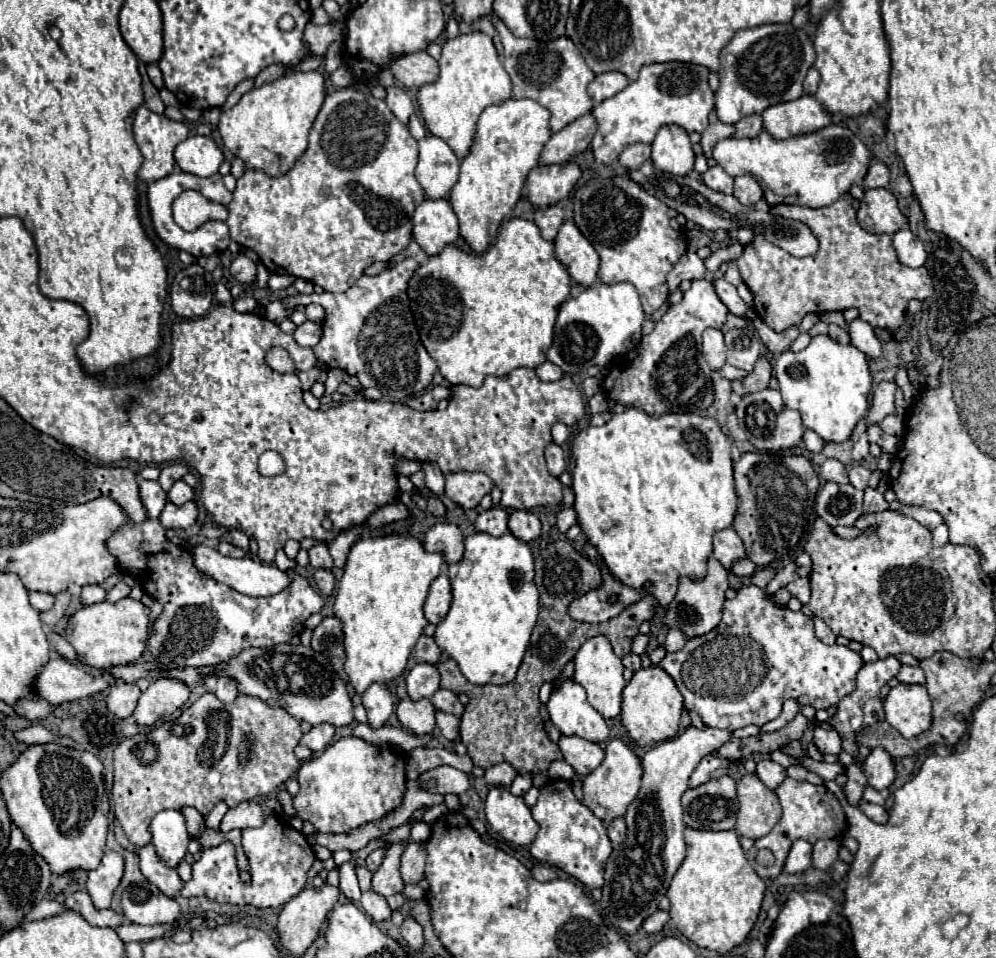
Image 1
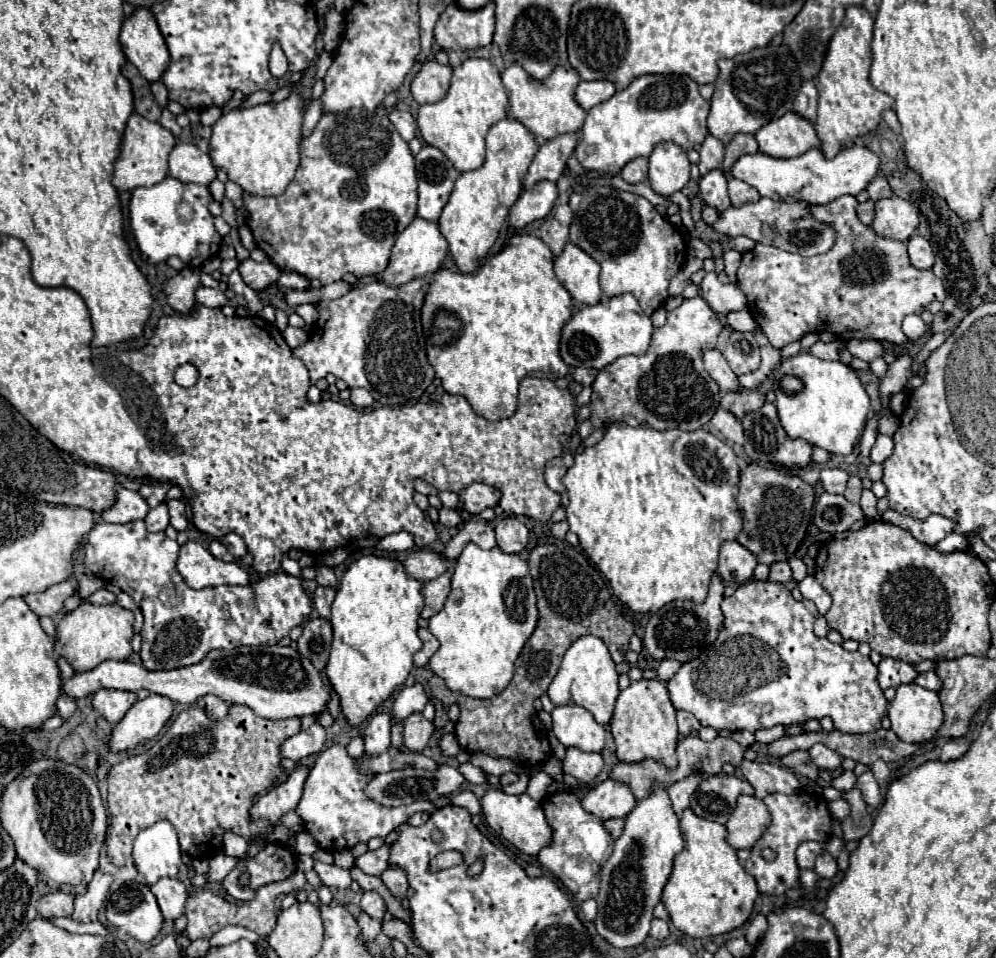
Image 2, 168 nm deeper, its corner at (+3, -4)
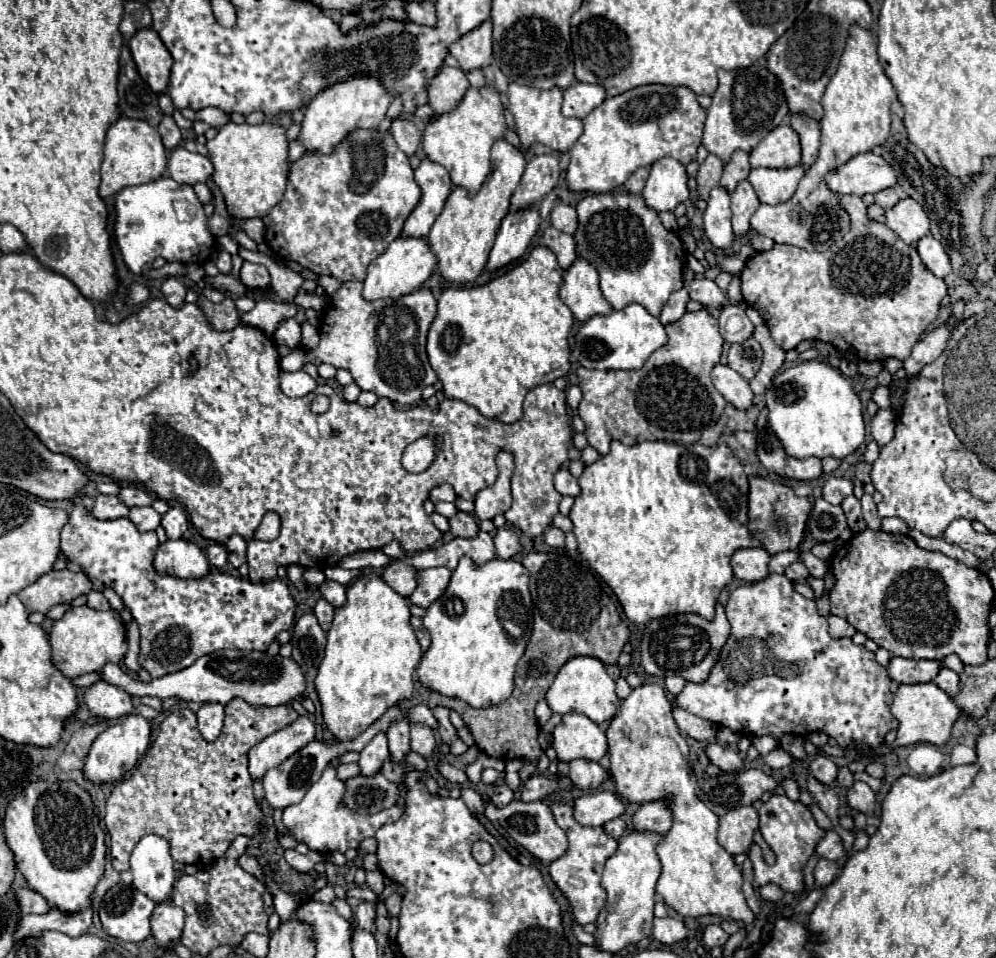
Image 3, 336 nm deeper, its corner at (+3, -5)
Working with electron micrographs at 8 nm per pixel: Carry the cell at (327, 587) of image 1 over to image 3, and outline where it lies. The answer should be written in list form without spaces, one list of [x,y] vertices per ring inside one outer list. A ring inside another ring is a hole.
[[[319,599],[313,611],[315,611],[317,619],[319,619],[319,625],[321,625],[321,629],[323,629],[323,631],[329,631],[331,623],[333,623],[333,615],[335,615],[335,609],[333,609],[333,607],[331,607],[331,605],[329,605],[325,599]]]

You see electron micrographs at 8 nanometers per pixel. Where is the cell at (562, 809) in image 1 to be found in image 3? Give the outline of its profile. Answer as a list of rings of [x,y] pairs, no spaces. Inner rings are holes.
[[[557,803],[551,809],[553,809],[557,825],[569,837],[569,851],[563,857],[559,857],[557,861],[551,863],[551,869],[549,869],[551,879],[557,883],[557,887],[563,891],[563,895],[573,905],[575,919],[581,925],[595,923],[597,915],[603,909],[605,899],[607,899],[607,893],[603,891],[603,885],[601,885],[601,873],[603,873],[605,861],[617,851],[617,841],[611,835],[607,835],[603,831],[603,827],[583,827],[583,825],[579,825],[573,817],[573,809],[567,803]]]

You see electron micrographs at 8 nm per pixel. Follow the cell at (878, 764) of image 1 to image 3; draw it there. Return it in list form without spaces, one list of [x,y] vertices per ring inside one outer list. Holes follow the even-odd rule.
[[[855,781],[855,785],[849,787],[849,791],[847,791],[847,805],[855,811],[861,811],[861,813],[873,811],[873,807],[875,807],[873,789],[863,781]]]

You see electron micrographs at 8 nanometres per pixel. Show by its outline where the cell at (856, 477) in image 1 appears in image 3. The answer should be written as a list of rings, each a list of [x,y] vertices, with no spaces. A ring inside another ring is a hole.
[[[849,495],[843,503],[841,503],[843,511],[845,511],[845,517],[847,517],[847,523],[851,529],[855,531],[863,531],[865,529],[865,521],[863,521],[863,515],[861,515],[861,503],[855,495]]]

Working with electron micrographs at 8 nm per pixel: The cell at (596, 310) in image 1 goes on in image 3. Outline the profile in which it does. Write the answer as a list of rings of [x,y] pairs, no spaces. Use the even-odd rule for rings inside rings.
[[[631,303],[621,311],[611,311],[609,315],[595,315],[583,323],[575,335],[571,355],[579,365],[587,369],[623,369],[635,371],[643,367],[653,351],[667,343],[667,333],[663,323],[649,315],[643,305]]]

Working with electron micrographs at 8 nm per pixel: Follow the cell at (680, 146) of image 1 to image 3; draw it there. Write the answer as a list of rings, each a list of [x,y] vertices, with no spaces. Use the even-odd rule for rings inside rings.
[[[669,157],[655,161],[641,195],[653,211],[673,211],[689,197],[685,167]]]

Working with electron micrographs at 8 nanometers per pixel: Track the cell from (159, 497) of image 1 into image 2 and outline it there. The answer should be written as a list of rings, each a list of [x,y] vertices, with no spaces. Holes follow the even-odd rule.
[[[119,486],[117,502],[107,512],[103,512],[103,520],[113,524],[127,524],[127,522],[143,520],[147,512],[149,512],[149,504],[139,492]]]

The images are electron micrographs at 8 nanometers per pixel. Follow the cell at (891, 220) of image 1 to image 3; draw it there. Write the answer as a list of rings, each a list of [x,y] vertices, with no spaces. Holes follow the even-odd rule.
[[[903,199],[895,207],[885,211],[887,227],[893,229],[905,243],[915,245],[929,233],[929,217],[915,199]]]

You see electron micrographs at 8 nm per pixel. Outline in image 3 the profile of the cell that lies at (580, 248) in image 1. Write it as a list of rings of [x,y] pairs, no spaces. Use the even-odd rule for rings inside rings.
[[[577,259],[564,271],[561,301],[571,309],[577,323],[585,323],[591,315],[613,311],[601,293],[597,270],[584,259]]]

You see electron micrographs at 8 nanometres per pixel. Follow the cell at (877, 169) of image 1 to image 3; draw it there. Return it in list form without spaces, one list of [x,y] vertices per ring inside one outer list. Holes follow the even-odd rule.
[[[891,187],[891,189],[883,189],[879,193],[875,193],[875,203],[881,205],[883,209],[891,209],[895,203],[899,203],[901,197],[897,195],[897,191]]]

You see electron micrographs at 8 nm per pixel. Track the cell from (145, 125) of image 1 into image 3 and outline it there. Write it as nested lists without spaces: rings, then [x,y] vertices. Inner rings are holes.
[[[119,117],[106,134],[99,195],[109,197],[127,185],[139,185],[139,183],[149,183],[151,179],[159,179],[165,171],[165,165],[167,165],[165,147],[161,143],[157,129],[139,119]]]

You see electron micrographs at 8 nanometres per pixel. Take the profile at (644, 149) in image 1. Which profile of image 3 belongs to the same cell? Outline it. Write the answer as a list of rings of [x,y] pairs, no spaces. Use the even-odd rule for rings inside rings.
[[[647,167],[637,169],[637,171],[627,179],[627,183],[625,183],[627,191],[629,191],[629,193],[641,193],[641,191],[643,191],[643,187],[645,187],[647,175],[649,175],[649,169],[647,169]]]

